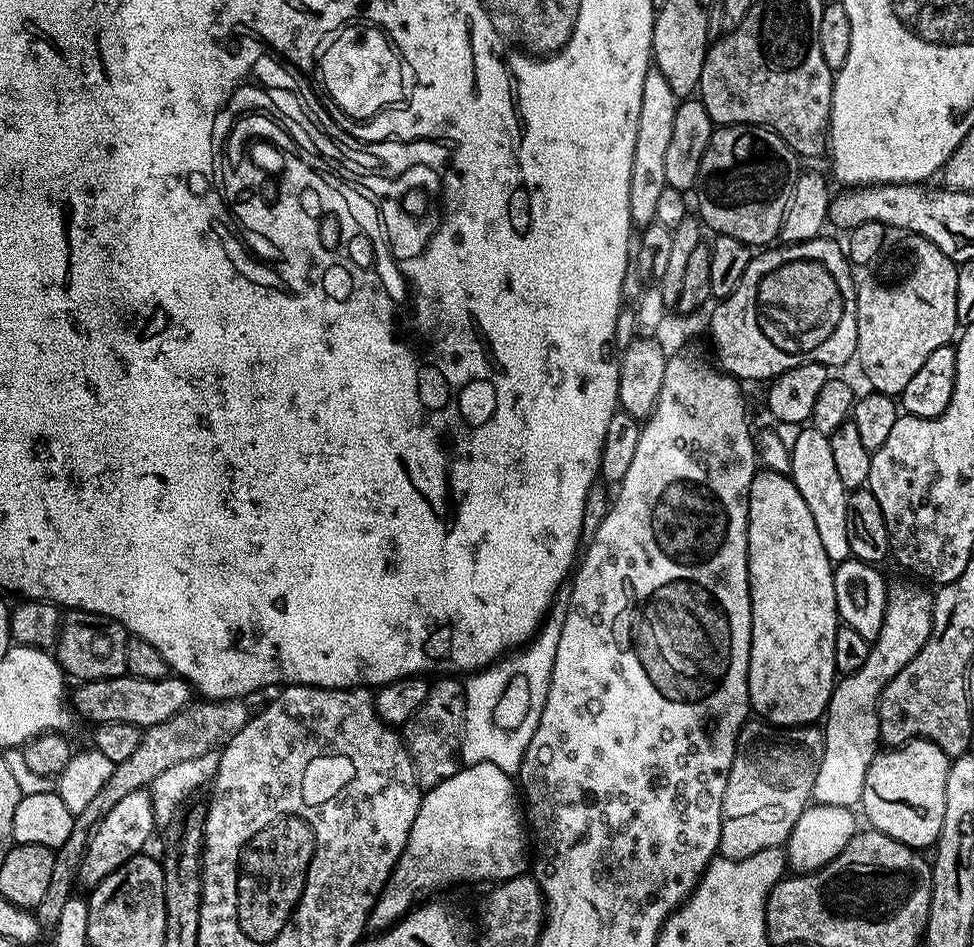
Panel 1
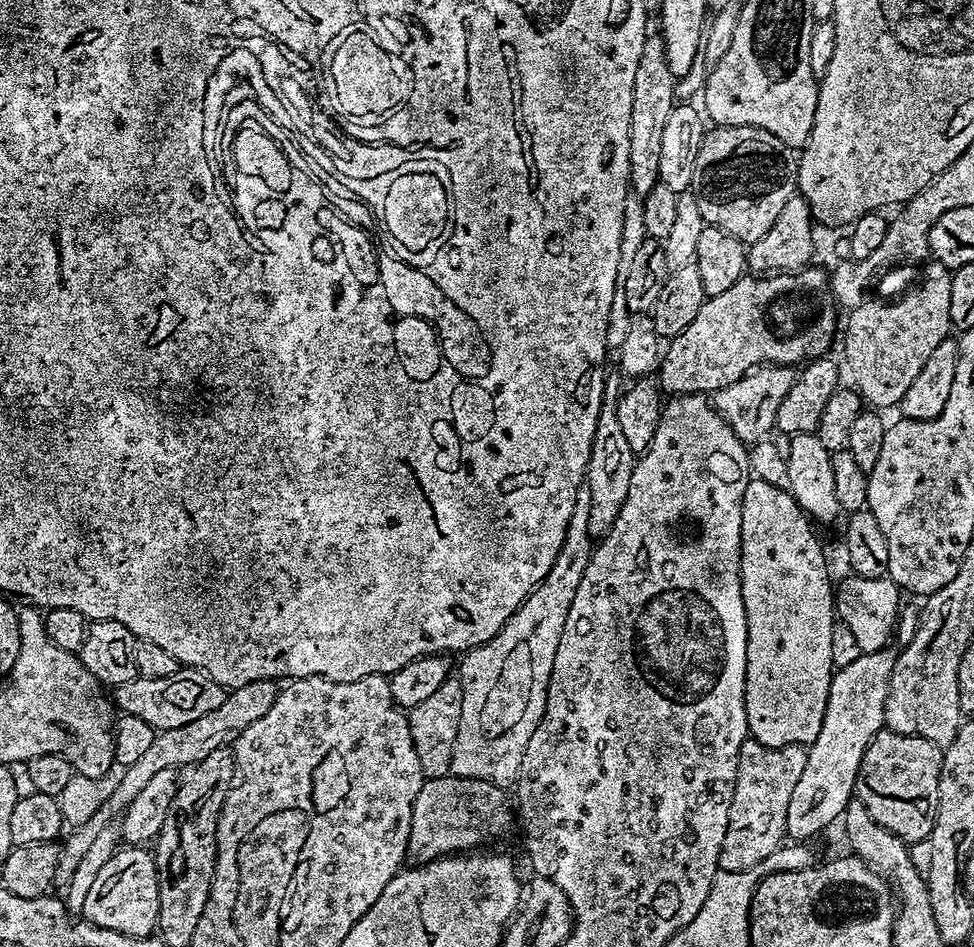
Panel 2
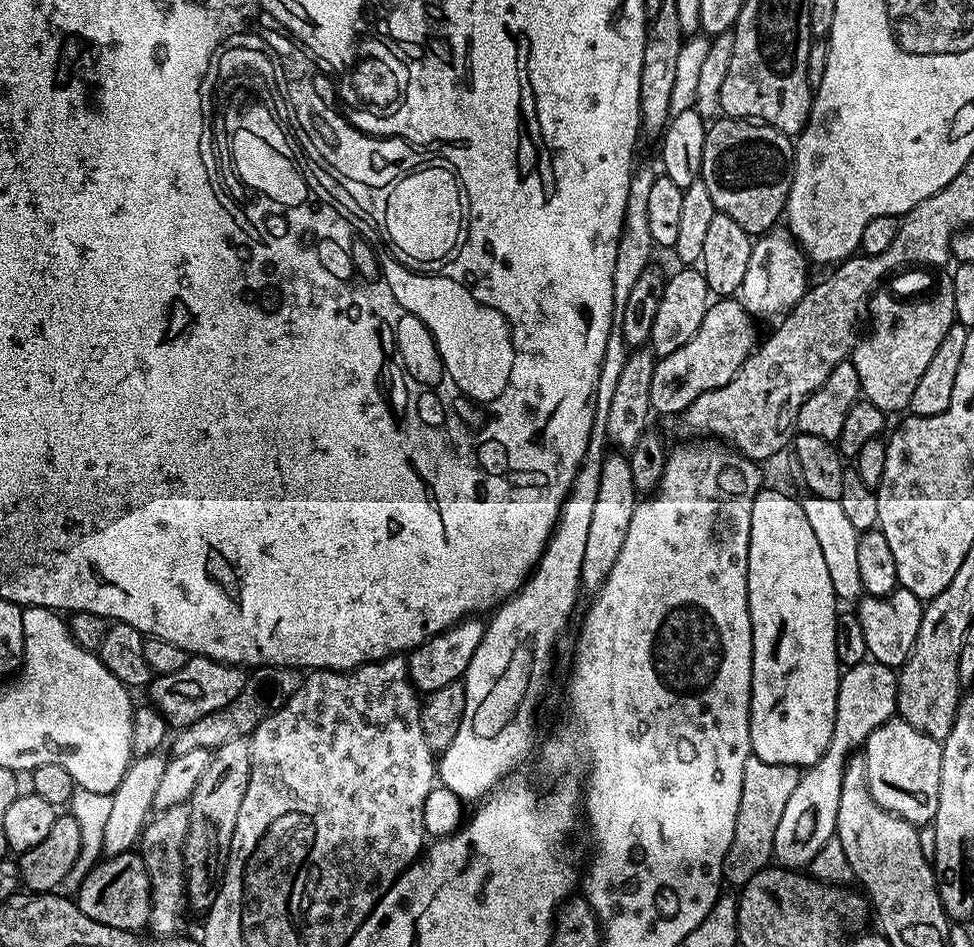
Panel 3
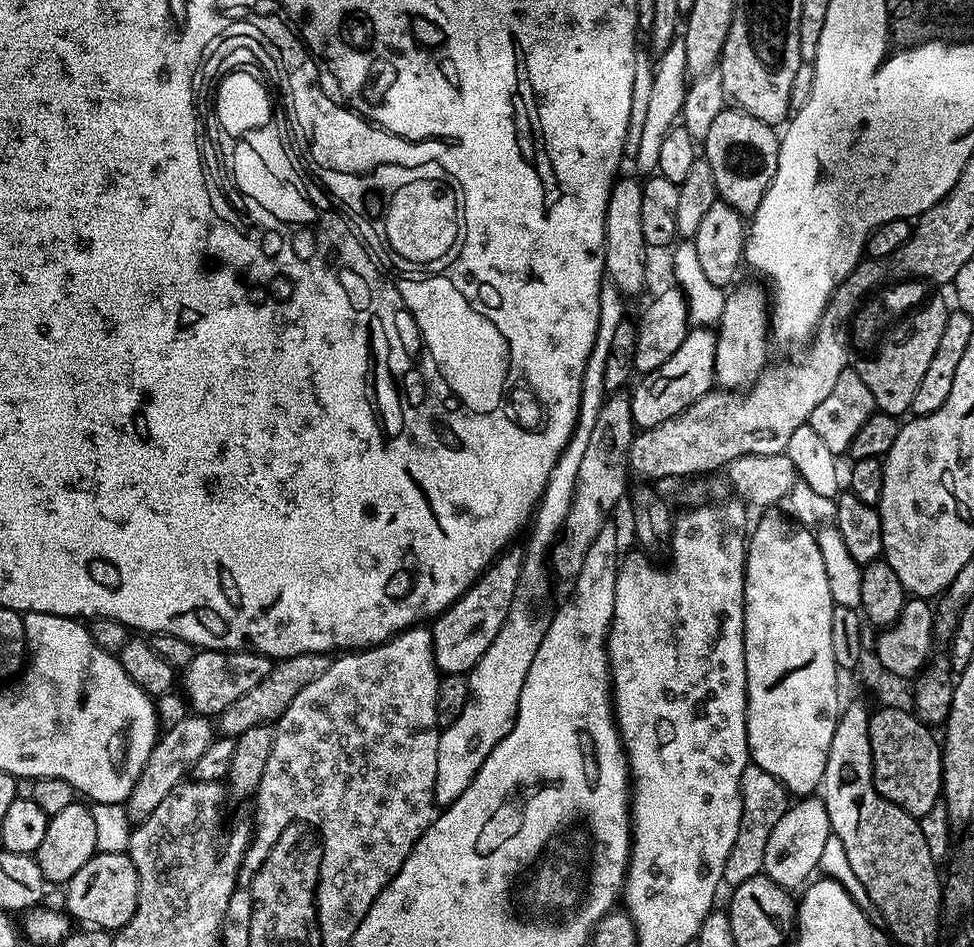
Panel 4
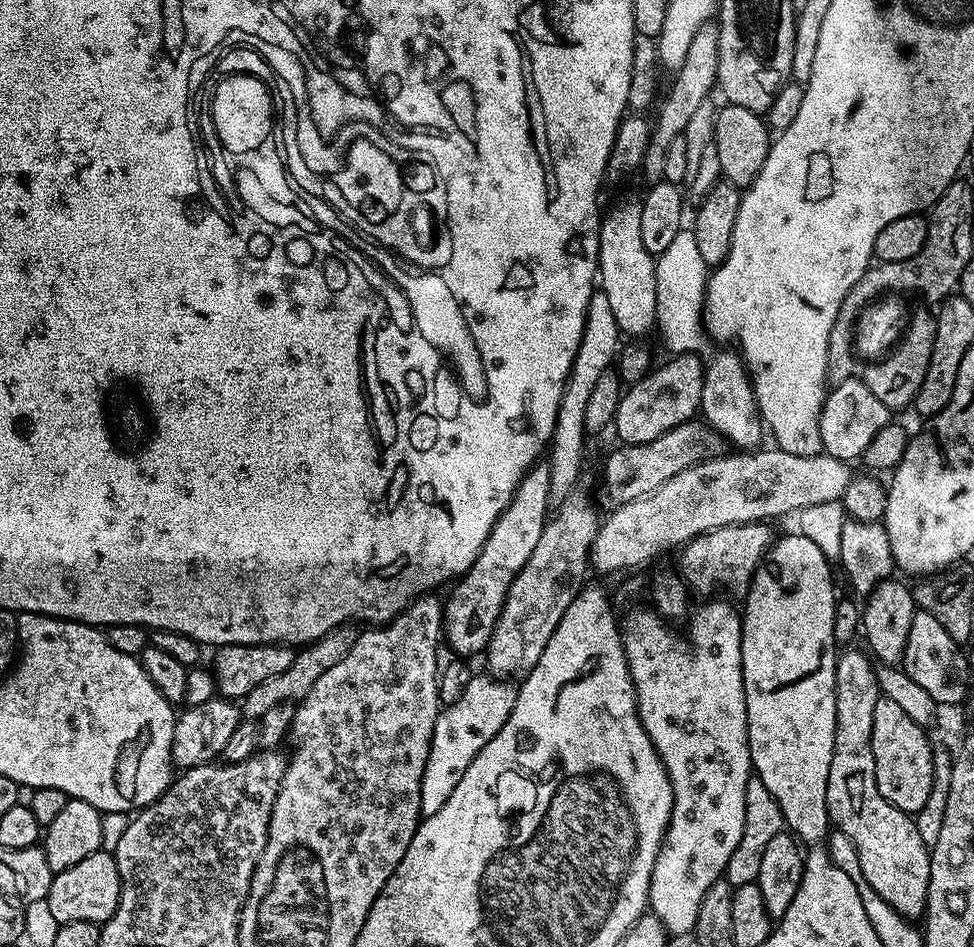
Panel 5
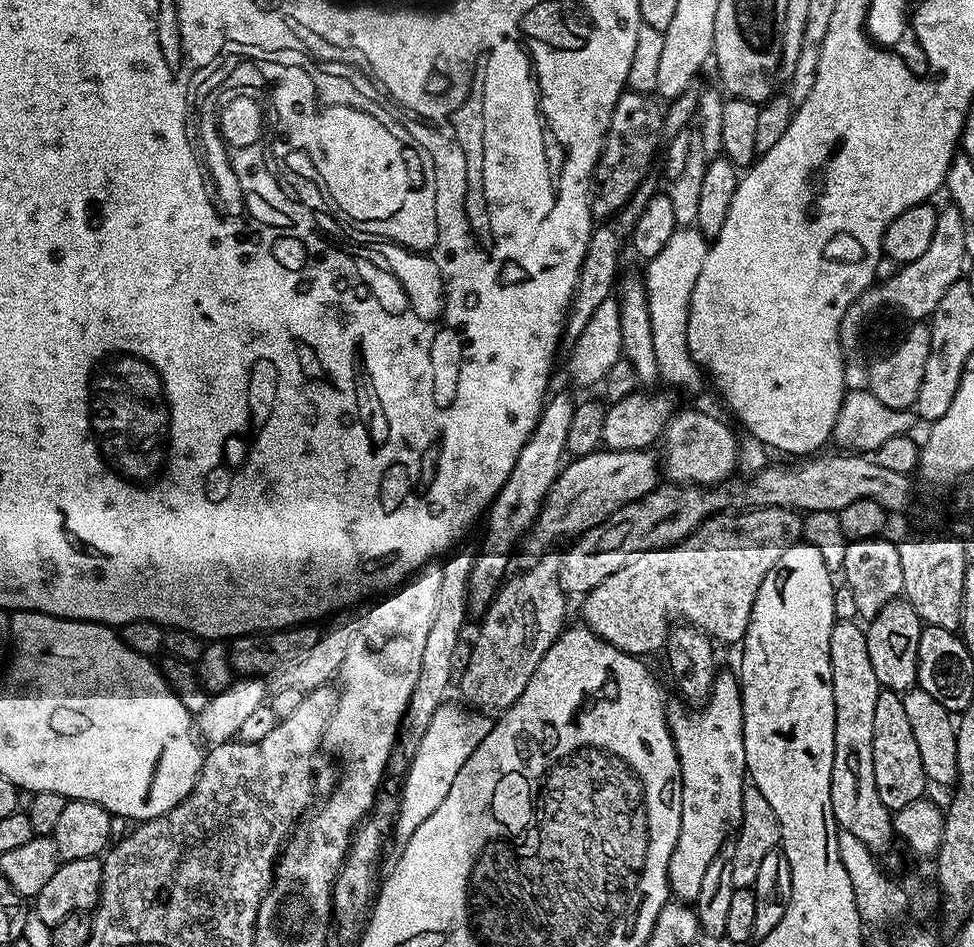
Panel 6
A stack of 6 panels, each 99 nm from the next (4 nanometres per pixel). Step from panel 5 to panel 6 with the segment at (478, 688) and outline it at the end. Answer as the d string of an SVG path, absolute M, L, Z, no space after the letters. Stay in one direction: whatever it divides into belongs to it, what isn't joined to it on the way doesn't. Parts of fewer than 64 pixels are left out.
M451 702L441 704L434 714L434 718L430 718L430 726L426 729L426 734L422 734L422 742L418 742L418 750L414 754L414 758L408 763L408 770L402 777L404 789L399 789L398 792L400 806L394 823L394 844L396 840L397 849L404 848L406 842L410 838L414 838L414 830L418 830L418 826L422 826L422 822L426 822L426 818L430 818L430 814L434 814L434 810L438 810L438 806L442 806L446 794L450 794L450 786L454 786L454 778L458 778L458 770L462 770L462 766L466 766L466 758L470 758L470 754L474 754L474 750L478 750L482 738L486 738L486 734L490 734L493 721L483 711L464 708L459 708L458 705L451 704Z

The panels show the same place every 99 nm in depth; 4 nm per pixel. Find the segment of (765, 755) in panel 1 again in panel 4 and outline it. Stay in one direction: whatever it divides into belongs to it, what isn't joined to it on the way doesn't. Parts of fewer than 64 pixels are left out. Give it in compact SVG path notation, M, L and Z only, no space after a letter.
M751 762L742 770L740 797L742 818L738 826L738 838L734 838L734 846L726 858L724 867L723 883L728 886L741 884L763 873L766 842L770 842L770 834L774 834L774 826L778 826L782 814L786 814L786 810L790 807L790 794L782 786L782 782L778 782L774 774L766 774L762 766Z

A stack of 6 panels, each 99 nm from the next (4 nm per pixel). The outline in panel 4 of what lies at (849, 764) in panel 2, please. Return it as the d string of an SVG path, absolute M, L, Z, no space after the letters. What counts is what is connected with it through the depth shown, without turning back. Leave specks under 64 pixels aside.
M819 798L797 799L788 807L786 814L782 814L778 826L774 826L774 834L770 834L770 842L766 842L763 875L769 876L773 882L783 888L803 889L819 869L822 849L826 846L826 838L831 835L830 818L826 814L823 800Z

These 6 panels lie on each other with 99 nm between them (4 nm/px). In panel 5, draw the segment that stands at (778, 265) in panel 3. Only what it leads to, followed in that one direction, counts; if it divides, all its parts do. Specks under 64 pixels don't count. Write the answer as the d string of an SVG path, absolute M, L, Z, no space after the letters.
M720 350L716 357L707 361L704 370L704 385L702 386L702 398L700 399L699 415L703 423L707 424L716 434L725 441L733 444L736 450L756 450L766 440L766 425L760 419L760 409L756 407L756 395L752 389L752 378L748 374L748 367L744 365L744 358L736 350Z

